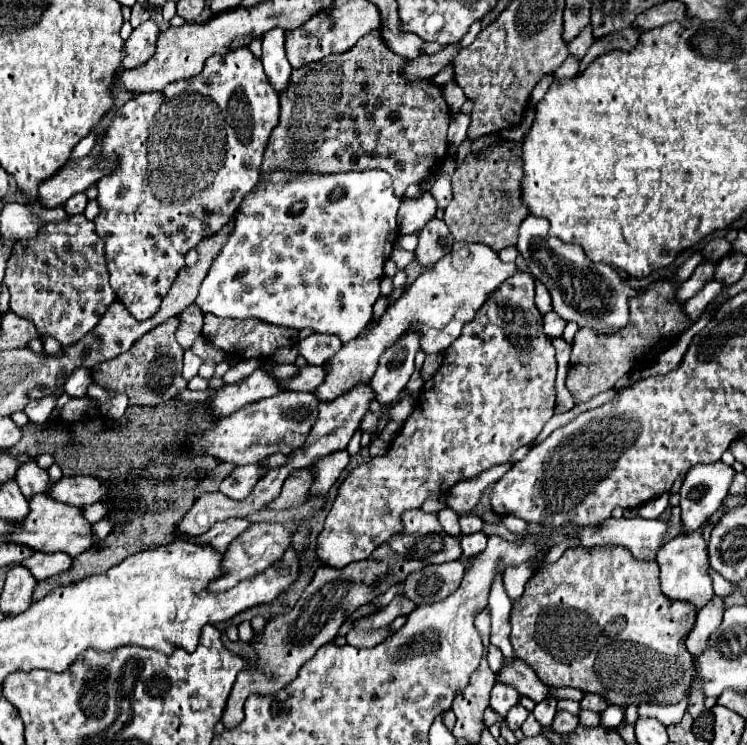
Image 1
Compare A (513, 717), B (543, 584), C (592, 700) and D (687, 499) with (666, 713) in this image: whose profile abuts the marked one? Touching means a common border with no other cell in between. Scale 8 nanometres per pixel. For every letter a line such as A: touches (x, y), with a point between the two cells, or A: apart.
A: apart
B: touches (664, 702)
C: apart
D: apart

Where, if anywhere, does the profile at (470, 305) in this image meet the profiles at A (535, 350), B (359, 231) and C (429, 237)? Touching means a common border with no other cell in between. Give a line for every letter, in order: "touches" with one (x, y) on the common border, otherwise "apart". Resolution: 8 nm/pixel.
A: touches (478, 309)
B: touches (358, 334)
C: touches (442, 256)

